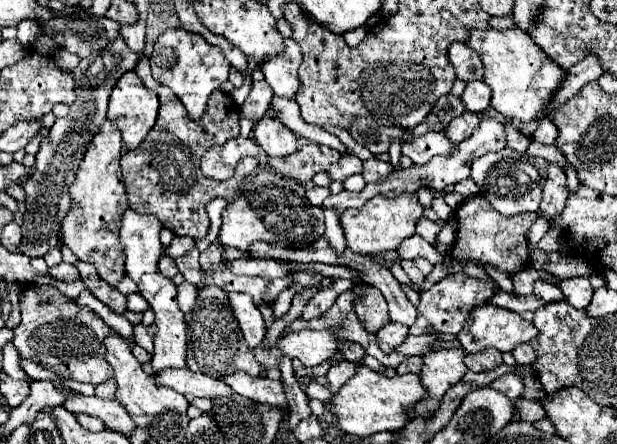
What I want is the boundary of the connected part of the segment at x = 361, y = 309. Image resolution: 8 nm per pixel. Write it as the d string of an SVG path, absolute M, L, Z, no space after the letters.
M356 281L352 291L356 297L354 299L354 311L356 311L360 323L364 325L364 329L368 333L376 333L380 327L390 323L388 303L376 287L372 287L364 281Z

